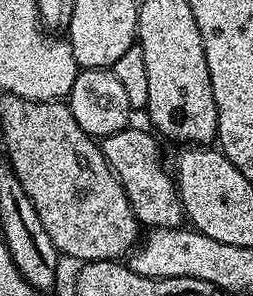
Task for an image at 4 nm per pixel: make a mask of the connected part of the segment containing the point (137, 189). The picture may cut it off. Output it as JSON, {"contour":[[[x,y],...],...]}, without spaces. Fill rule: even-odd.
{"contour":[[[129,126],[118,133],[105,135],[100,142],[104,159],[111,164],[116,177],[123,184],[137,222],[147,229],[180,226],[185,219],[175,179],[162,166],[156,141],[157,137],[151,131],[148,133]]]}

